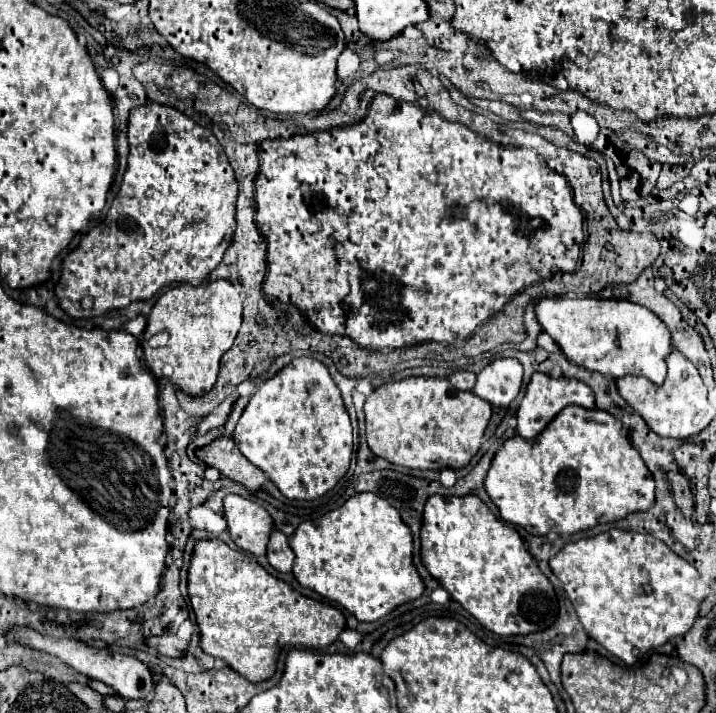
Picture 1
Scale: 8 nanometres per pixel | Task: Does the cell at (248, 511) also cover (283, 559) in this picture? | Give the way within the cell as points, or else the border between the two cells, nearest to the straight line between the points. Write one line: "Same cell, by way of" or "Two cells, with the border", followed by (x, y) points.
Two cells, with the border (266, 556), (270, 534), (274, 529)

